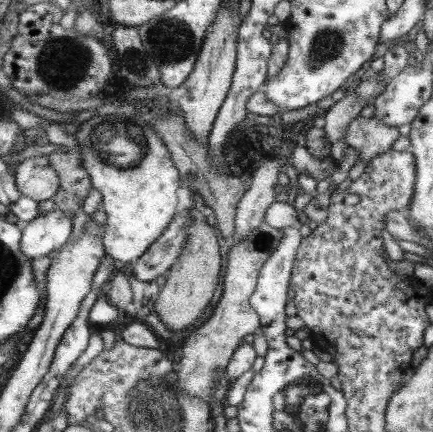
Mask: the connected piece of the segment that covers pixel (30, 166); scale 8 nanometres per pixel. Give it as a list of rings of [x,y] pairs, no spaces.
[[[43,155],[27,158],[19,166],[17,172],[19,187],[34,204],[53,197],[59,189],[60,179],[50,162],[51,158]]]

